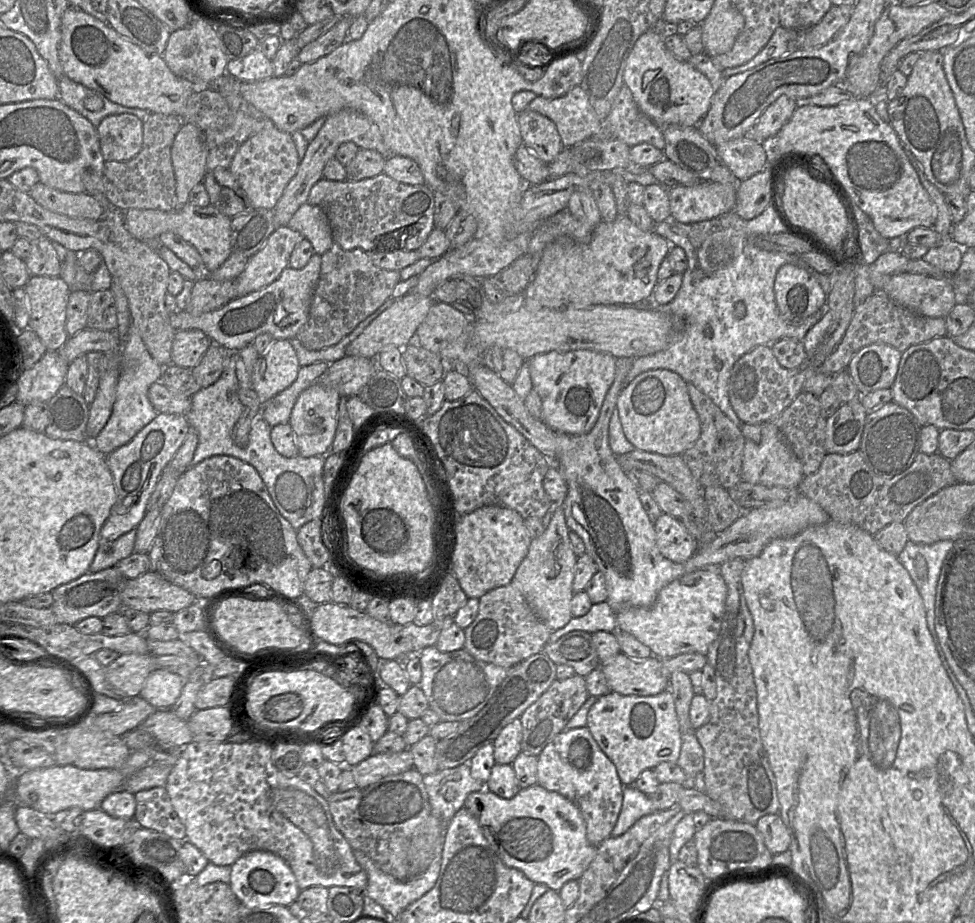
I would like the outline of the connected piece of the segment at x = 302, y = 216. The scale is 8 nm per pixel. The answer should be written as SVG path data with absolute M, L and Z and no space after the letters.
M308 202L302 204L287 226L310 241L316 254L322 255L333 245L332 229L324 210Z

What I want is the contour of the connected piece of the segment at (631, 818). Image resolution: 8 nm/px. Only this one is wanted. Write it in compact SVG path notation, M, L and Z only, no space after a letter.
M633 785L624 786L622 808L611 835L621 836L640 818L654 812L654 806L648 795Z

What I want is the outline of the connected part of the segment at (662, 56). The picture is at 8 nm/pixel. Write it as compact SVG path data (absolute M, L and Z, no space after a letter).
M663 17L650 29L641 34L635 42L624 70L624 84L631 90L634 99L641 109L657 126L664 127L671 124L698 127L710 109L715 90L710 80L688 61L679 60L666 47L664 40L669 31L668 24Z

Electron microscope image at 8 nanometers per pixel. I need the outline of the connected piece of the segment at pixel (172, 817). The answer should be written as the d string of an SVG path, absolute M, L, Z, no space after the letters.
M154 787L134 794L136 825L185 841L185 826L179 819L165 787Z

